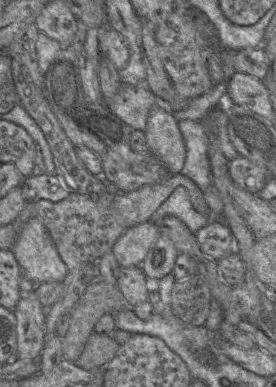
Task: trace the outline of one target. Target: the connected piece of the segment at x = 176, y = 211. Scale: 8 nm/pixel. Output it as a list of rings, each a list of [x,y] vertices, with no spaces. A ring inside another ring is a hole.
[[[178,186],[147,222],[155,224],[167,216],[179,218],[193,234],[209,223],[206,216],[195,210],[188,192],[183,186]]]

